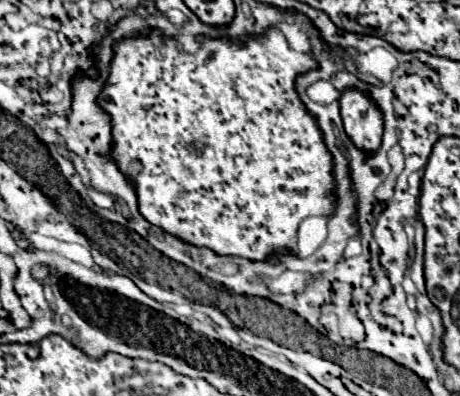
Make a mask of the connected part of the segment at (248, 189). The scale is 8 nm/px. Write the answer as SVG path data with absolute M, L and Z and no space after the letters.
M273 25L269 27L265 33L261 35L249 35L247 41L235 41L231 37L205 37L205 35L195 35L197 43L199 43L199 51L197 53L185 53L181 49L181 45L175 41L175 37L165 37L161 29L149 29L149 33L141 33L141 35L135 35L135 37L125 37L125 39L119 39L113 43L113 59L111 59L111 65L109 65L109 77L107 77L107 83L103 85L103 89L99 91L99 97L97 97L97 103L99 107L109 115L111 119L111 151L109 151L109 157L111 161L117 165L117 169L127 177L127 181L135 187L135 193L137 193L137 207L139 207L139 213L149 221L153 223L155 227L163 229L165 233L171 233L173 237L181 239L183 243L187 245L197 245L197 247L207 247L211 249L215 255L237 255L237 257L243 257L247 261L269 261L273 255L297 255L297 231L299 231L299 223L309 217L309 215L317 215L317 217L331 217L335 213L335 201L337 201L337 195L335 195L335 177L333 177L333 155L331 151L327 149L325 145L325 139L323 139L323 131L319 129L317 125L317 119L307 111L305 103L299 99L297 95L297 89L295 89L295 79L311 69L319 69L319 63L315 61L315 57L311 53L301 53L301 51L295 51L289 47L283 31Z

